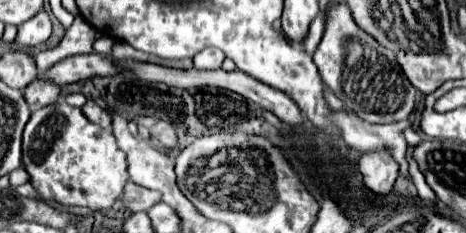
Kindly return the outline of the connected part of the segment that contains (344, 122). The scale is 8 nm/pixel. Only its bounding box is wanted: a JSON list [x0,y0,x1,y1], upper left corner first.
[334,113,412,181]

